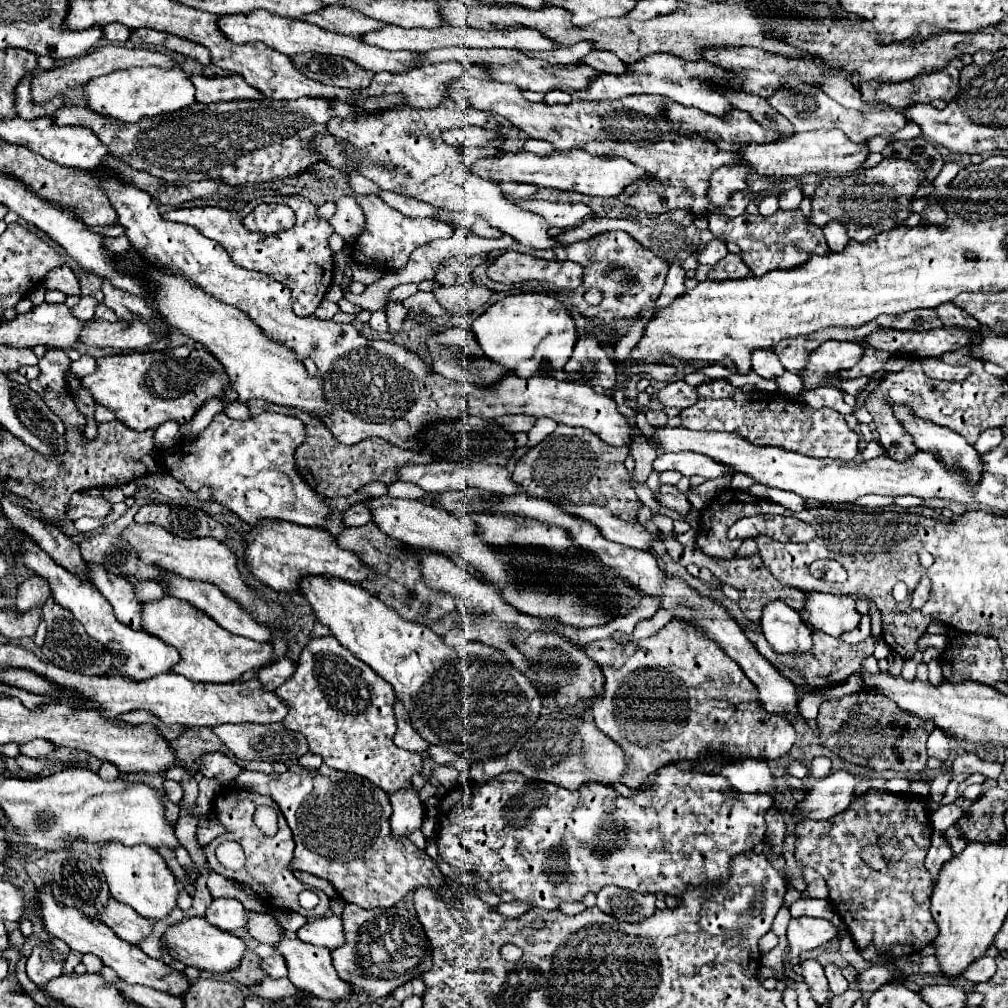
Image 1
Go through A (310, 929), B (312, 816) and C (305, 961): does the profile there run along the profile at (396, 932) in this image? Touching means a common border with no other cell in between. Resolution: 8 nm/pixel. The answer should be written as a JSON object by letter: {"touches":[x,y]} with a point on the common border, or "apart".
{"A":{"touches":[343,935]},"B":{"touches":[369,908]},"C":{"touches":[338,975]}}

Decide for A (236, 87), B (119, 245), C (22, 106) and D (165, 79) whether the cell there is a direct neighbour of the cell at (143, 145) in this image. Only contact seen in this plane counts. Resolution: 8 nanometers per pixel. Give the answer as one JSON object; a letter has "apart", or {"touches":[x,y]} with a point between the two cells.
{"A":{"touches":[230,100]},"B":"apart","C":{"touches":[56,109]},"D":{"touches":[141,118]}}

